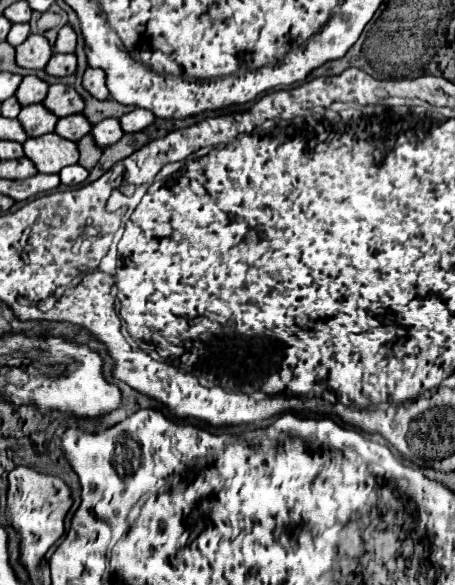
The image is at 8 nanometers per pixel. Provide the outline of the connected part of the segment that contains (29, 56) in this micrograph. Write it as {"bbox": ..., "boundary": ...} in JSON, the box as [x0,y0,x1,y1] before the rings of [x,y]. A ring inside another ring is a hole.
{"bbox":[16,34,52,70],"boundary":[[[30,34],[20,46],[16,46],[16,62],[22,64],[22,68],[40,70],[48,64],[52,56],[52,48],[48,40],[40,34]]]}

